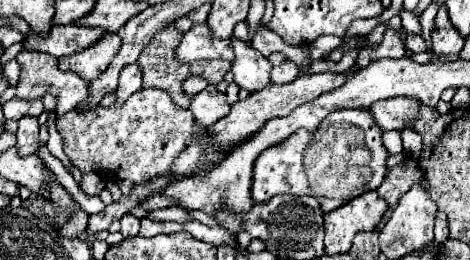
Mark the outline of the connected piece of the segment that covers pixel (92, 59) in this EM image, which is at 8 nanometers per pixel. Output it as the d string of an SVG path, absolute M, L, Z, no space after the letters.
M106 33L100 39L100 43L96 43L94 47L86 47L78 55L60 57L58 65L60 65L60 69L76 71L86 81L92 81L104 71L104 67L108 67L108 63L116 57L118 49L120 49L120 35Z

